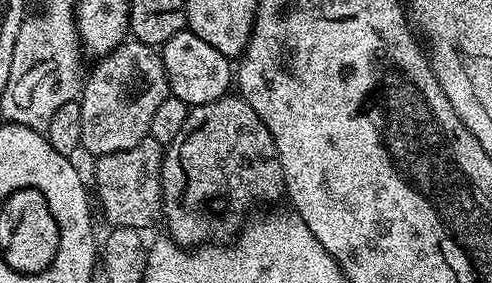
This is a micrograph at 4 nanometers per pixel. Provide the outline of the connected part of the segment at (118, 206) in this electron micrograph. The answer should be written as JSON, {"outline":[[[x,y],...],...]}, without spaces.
{"outline":[[[144,138],[140,145],[132,145],[132,149],[124,149],[116,153],[99,155],[93,160],[94,163],[94,187],[98,190],[96,203],[102,206],[102,215],[110,222],[111,228],[137,227],[147,229],[154,222],[162,219],[162,156],[163,144],[152,138]]]}

